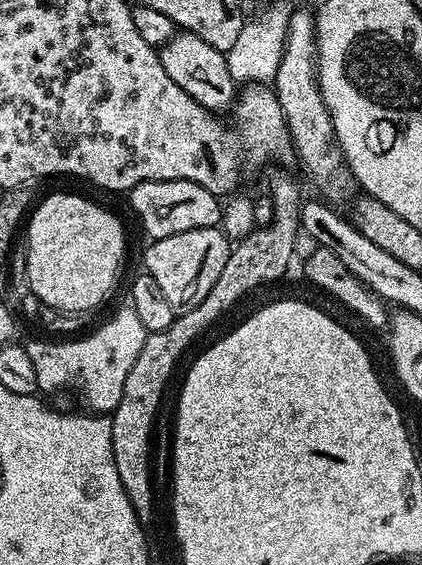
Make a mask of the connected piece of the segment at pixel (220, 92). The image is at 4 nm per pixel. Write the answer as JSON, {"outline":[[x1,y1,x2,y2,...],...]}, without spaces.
{"outline":[[178,32,168,43,159,47,158,53,162,68,166,68,170,80,174,80,174,84,178,84,178,88,182,88,182,92,190,95,199,106,221,112,220,110,227,111,233,105,238,94,238,83,230,76,225,51,206,44,206,40,198,36]]}

